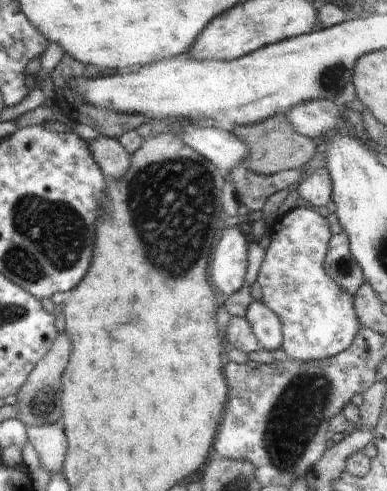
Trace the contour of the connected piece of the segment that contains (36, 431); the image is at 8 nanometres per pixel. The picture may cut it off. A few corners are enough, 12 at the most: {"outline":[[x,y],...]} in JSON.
{"outline":[[58,424],[26,425],[40,466],[61,474],[67,438]]}

